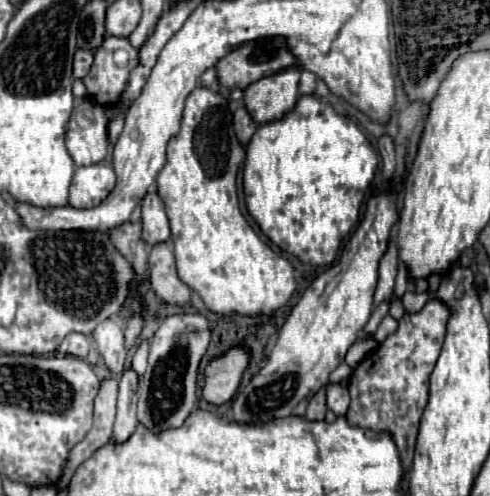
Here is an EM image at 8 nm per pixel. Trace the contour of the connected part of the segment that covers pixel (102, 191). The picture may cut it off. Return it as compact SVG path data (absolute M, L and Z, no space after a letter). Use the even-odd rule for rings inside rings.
M109 164L77 168L69 188L69 204L73 208L93 208L109 196L115 182L117 176Z

